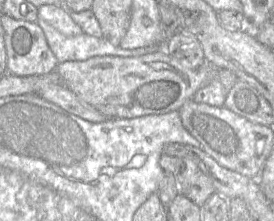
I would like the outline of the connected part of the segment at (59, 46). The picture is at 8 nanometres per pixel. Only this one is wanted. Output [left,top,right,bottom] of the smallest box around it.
[38,18,166,63]

